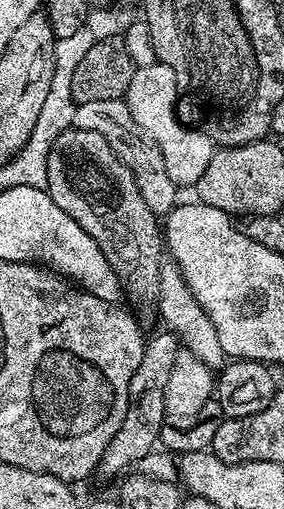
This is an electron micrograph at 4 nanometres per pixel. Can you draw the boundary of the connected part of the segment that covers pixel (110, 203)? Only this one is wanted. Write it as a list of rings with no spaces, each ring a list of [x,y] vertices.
[[[72,127],[63,131],[49,145],[45,189],[55,204],[99,243],[99,251],[103,251],[121,280],[124,296],[133,301],[156,302],[163,260],[163,225],[158,214],[143,203],[135,175],[111,151],[111,143],[103,135],[95,135],[95,131]]]

